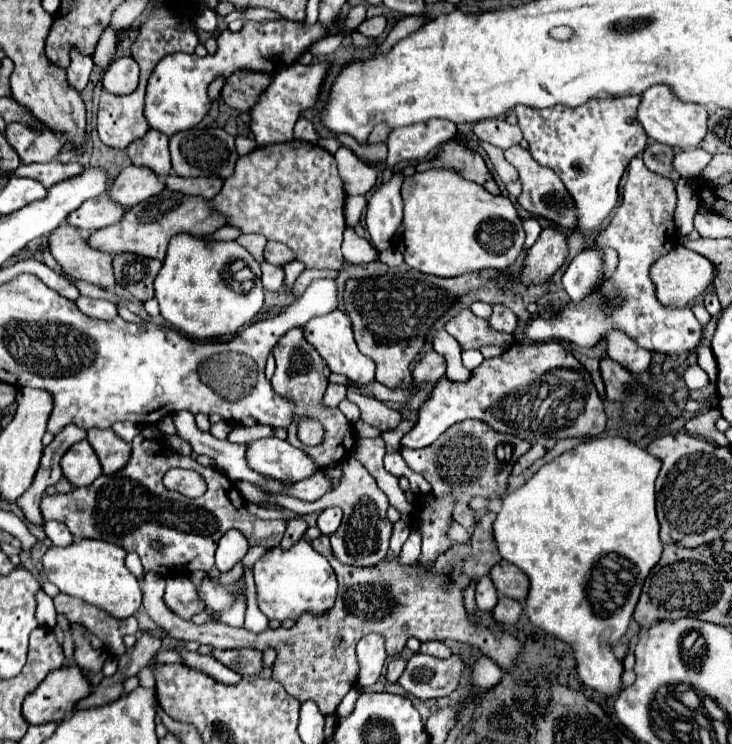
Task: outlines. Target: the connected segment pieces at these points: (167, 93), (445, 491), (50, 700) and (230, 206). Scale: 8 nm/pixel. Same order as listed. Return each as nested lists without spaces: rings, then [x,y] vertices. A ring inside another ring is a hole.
[[[339,17],[331,25],[323,25],[321,21],[313,25],[299,25],[297,21],[289,19],[271,19],[271,21],[245,21],[241,31],[221,31],[217,37],[217,51],[215,55],[197,57],[187,53],[173,53],[167,55],[157,63],[145,93],[145,119],[151,129],[173,137],[177,131],[185,131],[195,127],[209,111],[209,97],[207,87],[213,79],[223,77],[227,79],[233,71],[261,71],[275,75],[277,71],[293,65],[299,57],[319,39],[339,33]]]
[[[467,419],[449,427],[433,445],[423,449],[401,447],[401,455],[409,469],[423,475],[433,485],[433,495],[453,495],[457,503],[453,505],[453,519],[465,529],[471,529],[477,521],[477,513],[469,509],[469,501],[475,495],[489,499],[503,497],[507,491],[507,477],[517,463],[517,459],[529,451],[531,443],[517,439],[517,435],[505,435],[493,431],[483,421]]]
[[[75,665],[49,673],[35,691],[25,697],[23,719],[33,725],[63,721],[73,713],[73,705],[91,693],[89,681]]]
[[[277,143],[257,147],[245,157],[239,157],[235,173],[225,179],[223,189],[211,201],[211,207],[225,217],[227,227],[235,227],[241,233],[261,233],[269,241],[285,243],[295,253],[295,261],[305,263],[307,269],[335,269],[345,263],[341,255],[345,219],[343,219],[343,181],[337,175],[335,157],[313,143]]]

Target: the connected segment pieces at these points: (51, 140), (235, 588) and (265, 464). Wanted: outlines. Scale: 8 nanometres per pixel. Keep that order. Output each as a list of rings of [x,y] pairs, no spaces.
[[[9,123],[5,137],[23,163],[49,163],[63,145],[51,131],[33,131],[23,123]]]
[[[207,575],[195,587],[199,599],[205,603],[205,611],[215,615],[225,625],[243,627],[247,611],[247,585],[243,579],[223,585],[219,583],[219,577]]]
[[[259,439],[247,443],[247,463],[261,475],[293,483],[321,471],[305,451],[281,439]]]

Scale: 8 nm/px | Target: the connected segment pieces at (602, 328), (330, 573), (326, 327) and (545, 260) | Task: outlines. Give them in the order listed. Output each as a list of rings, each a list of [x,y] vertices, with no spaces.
[[[641,157],[631,159],[627,169],[627,183],[623,187],[623,201],[617,209],[611,223],[599,233],[597,243],[601,247],[613,247],[619,251],[619,267],[611,281],[605,281],[601,287],[601,297],[593,293],[583,303],[567,303],[561,311],[549,319],[531,317],[523,337],[533,341],[547,339],[565,339],[579,347],[593,347],[597,341],[605,339],[607,331],[617,327],[623,329],[633,341],[637,341],[643,349],[677,355],[683,351],[693,351],[701,341],[701,325],[695,319],[689,307],[681,309],[681,315],[671,315],[667,307],[663,307],[655,295],[653,281],[649,279],[649,267],[663,255],[667,255],[677,245],[677,231],[673,223],[677,195],[675,183],[649,171]]]
[[[310,527],[291,549],[273,547],[255,563],[257,605],[267,615],[267,619],[297,621],[303,613],[325,615],[325,611],[331,611],[337,595],[337,579],[329,561],[311,545],[311,541],[319,536],[319,528]]]
[[[331,311],[329,315],[311,319],[305,325],[305,339],[321,353],[321,357],[327,361],[327,365],[333,373],[343,373],[359,385],[369,385],[375,381],[375,363],[357,349],[357,343],[353,339],[351,321],[343,311]]]
[[[549,225],[541,231],[539,239],[527,251],[527,255],[529,255],[525,259],[527,275],[521,275],[521,281],[523,283],[543,283],[567,263],[567,257],[569,257],[567,235]]]

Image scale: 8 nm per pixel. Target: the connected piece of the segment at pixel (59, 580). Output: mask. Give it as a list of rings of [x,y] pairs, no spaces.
[[[83,539],[79,543],[71,543],[63,547],[51,547],[43,555],[42,563],[47,579],[59,587],[61,593],[71,597],[83,599],[97,609],[113,615],[115,619],[125,619],[133,615],[141,607],[141,585],[125,567],[125,549],[107,543],[107,541],[93,541]]]

